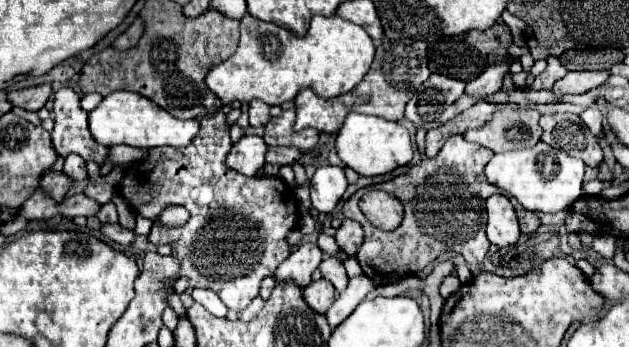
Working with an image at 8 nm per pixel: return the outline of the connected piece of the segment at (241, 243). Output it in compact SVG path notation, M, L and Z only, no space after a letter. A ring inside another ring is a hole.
M222 111L210 115L208 119L200 121L200 129L194 137L194 143L186 149L150 149L150 157L130 169L120 185L118 191L134 211L142 217L154 221L154 227L148 235L150 243L154 245L172 245L172 255L178 257L180 273L178 277L186 277L190 287L202 287L214 291L228 309L242 311L246 309L252 299L260 291L260 283L264 277L272 277L280 261L284 261L292 247L286 243L286 235L298 227L300 223L300 207L296 201L294 191L290 185L282 185L278 177L244 177L226 167L224 159L230 153L232 143L226 129L226 115ZM168 205L180 205L190 211L190 219L182 227L166 227L158 221L160 213Z

